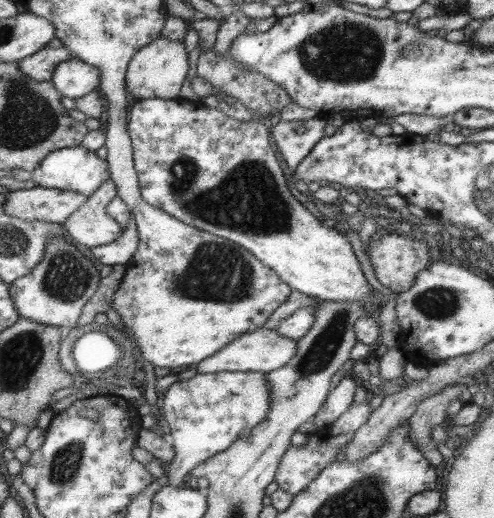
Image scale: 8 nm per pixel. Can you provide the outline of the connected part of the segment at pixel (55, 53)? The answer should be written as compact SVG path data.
M53 38L47 46L43 46L43 50L19 61L19 69L33 81L51 81L55 68L71 59L69 50L57 38Z

